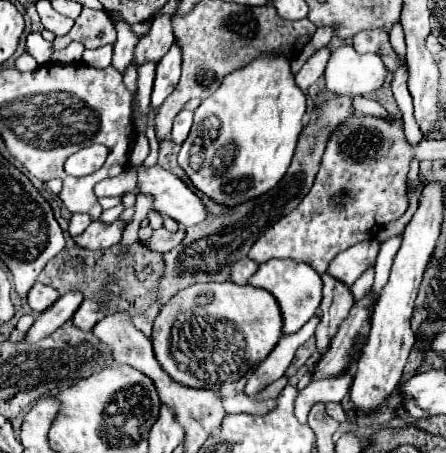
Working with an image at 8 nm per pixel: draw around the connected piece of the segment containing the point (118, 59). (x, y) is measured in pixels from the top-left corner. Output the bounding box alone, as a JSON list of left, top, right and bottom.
[111,18,139,74]

